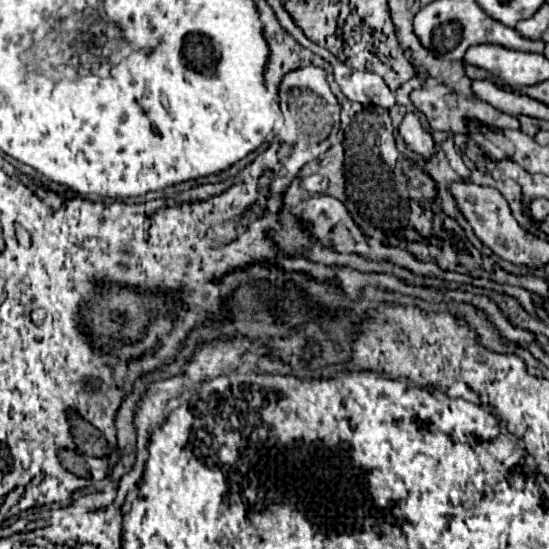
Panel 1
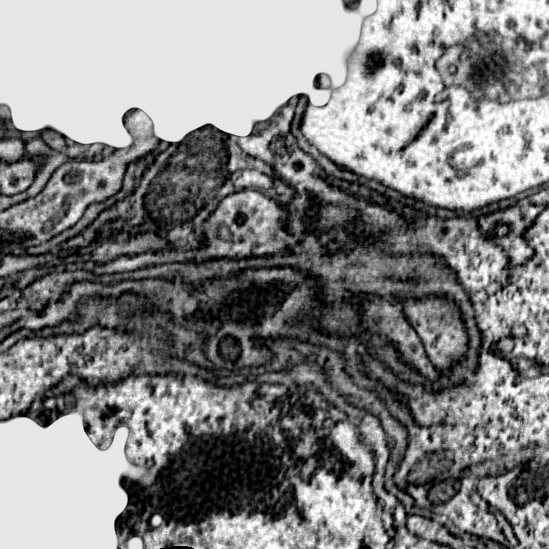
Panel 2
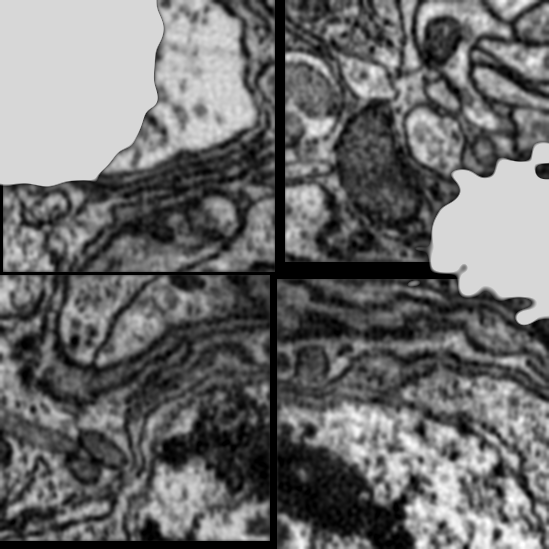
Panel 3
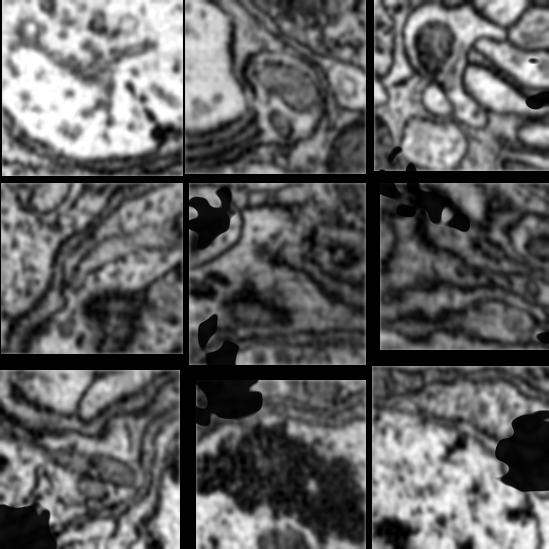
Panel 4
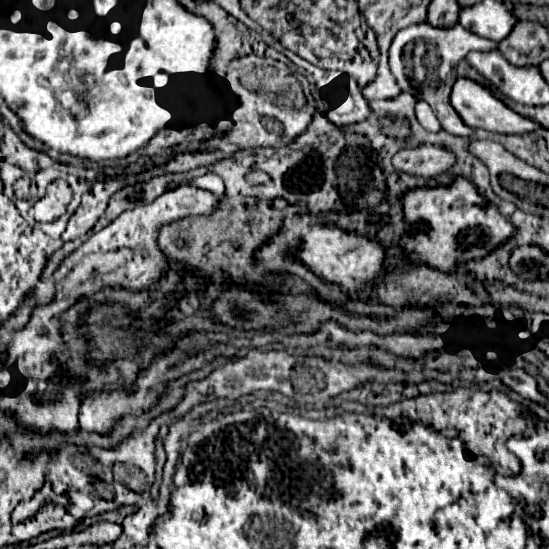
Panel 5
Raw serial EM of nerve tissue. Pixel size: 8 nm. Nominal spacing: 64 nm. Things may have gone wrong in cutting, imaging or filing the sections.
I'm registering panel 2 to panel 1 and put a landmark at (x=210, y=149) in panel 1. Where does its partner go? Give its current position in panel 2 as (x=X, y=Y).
(x=351, y=157)

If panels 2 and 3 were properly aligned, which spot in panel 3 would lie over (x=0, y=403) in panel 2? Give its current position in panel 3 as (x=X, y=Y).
(x=534, y=436)

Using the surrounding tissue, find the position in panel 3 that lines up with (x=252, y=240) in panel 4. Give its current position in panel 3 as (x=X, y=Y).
(x=250, y=239)

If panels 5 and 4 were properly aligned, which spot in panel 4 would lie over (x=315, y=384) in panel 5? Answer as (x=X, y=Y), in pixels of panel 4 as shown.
(x=328, y=398)

